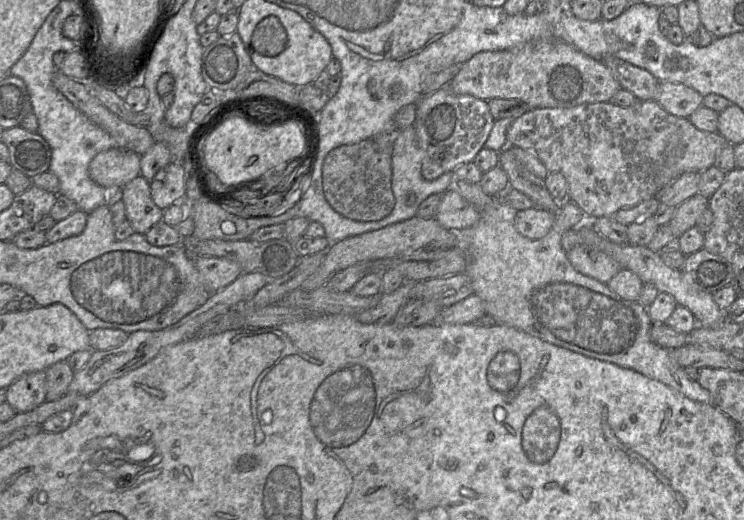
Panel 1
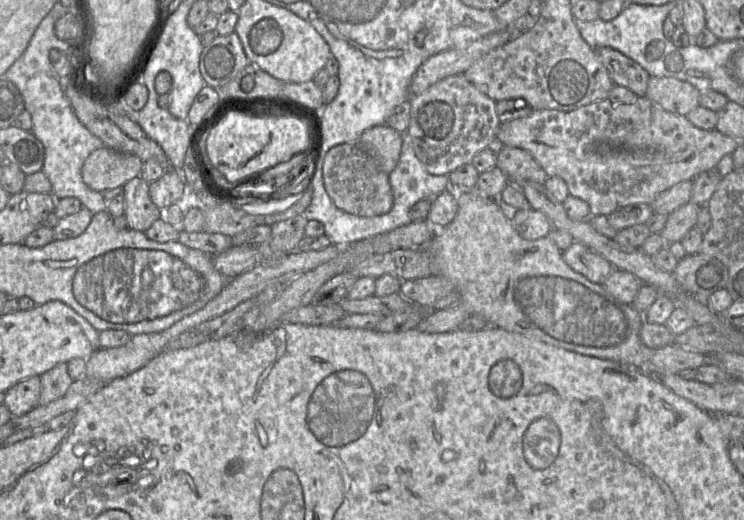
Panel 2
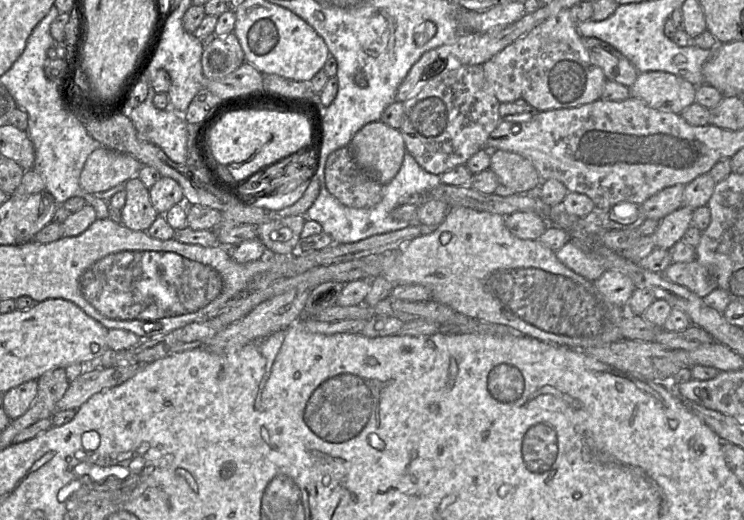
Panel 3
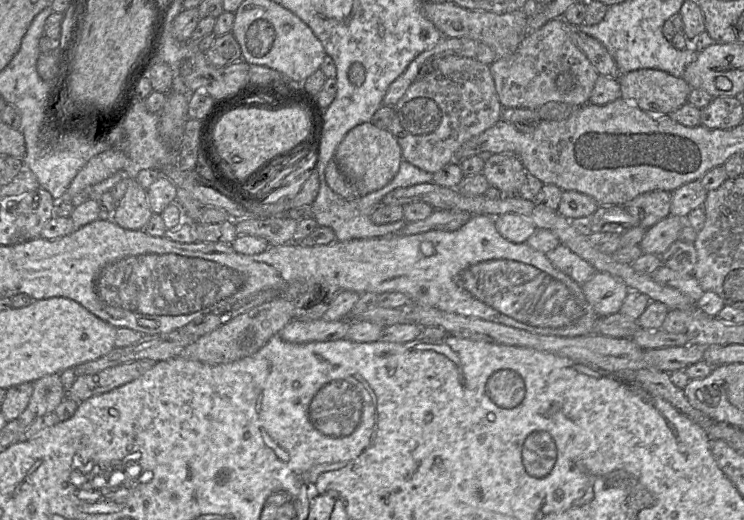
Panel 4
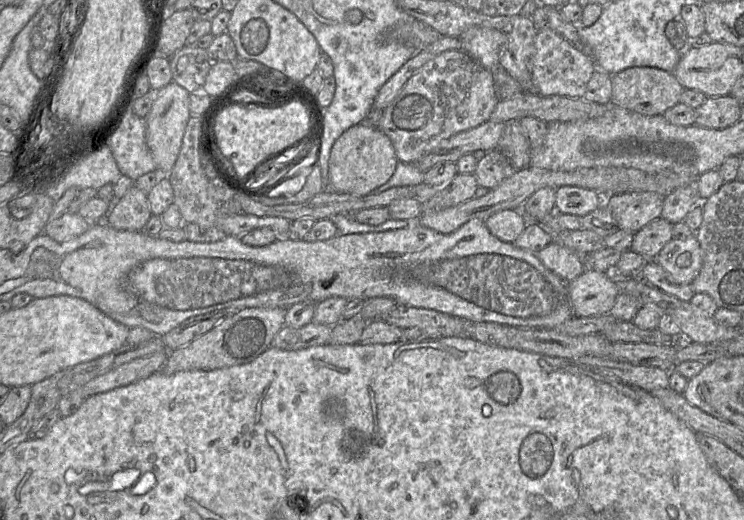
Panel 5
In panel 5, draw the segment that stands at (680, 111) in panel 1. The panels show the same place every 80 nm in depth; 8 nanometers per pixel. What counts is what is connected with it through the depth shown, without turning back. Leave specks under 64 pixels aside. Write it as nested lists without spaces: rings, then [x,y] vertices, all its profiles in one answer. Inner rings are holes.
[[[630,67],[612,76],[610,104],[644,115],[662,115],[680,102],[684,87],[671,72],[655,67]]]

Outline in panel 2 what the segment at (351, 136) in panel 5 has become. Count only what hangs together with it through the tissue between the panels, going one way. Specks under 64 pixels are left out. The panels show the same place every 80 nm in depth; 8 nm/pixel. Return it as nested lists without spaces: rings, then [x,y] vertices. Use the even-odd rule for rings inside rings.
[[[385,124],[363,132],[357,143],[389,175],[398,164],[402,142],[403,134]]]

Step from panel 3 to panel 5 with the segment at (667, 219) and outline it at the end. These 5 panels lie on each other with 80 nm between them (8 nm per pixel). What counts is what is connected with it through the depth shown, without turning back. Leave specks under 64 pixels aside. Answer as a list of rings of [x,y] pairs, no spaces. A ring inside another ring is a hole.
[[[663,218],[650,222],[634,233],[630,250],[640,254],[649,261],[656,261],[660,251],[673,239],[672,227],[673,225]]]

